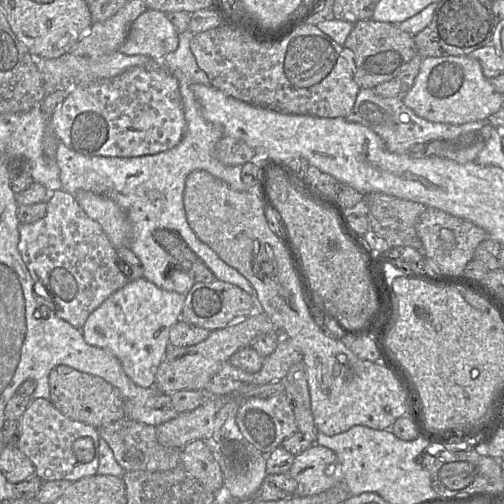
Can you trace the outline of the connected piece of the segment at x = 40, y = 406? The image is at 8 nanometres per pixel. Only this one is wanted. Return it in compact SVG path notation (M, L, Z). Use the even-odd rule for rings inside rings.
M45 398L32 399L21 420L21 436L17 447L31 460L36 476L44 481L69 480L98 474L99 429L72 420Z

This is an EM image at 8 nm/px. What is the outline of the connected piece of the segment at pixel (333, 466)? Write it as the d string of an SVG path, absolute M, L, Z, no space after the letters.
M317 443L295 456L288 474L298 483L296 496L299 497L319 494L343 482L337 455Z

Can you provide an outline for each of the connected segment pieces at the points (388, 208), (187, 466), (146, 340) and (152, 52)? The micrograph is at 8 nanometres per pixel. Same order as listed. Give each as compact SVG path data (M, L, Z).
M363 193L367 197L370 230L383 238L391 247L411 247L421 251L423 246L416 226L427 206L388 194Z
M203 440L188 443L180 450L181 466L210 492L217 493L223 487L223 473L211 444Z
M145 277L130 280L89 315L82 334L90 345L112 352L135 384L154 387L157 369L169 345L170 329L181 319L185 296L161 289Z
M147 9L132 23L119 51L129 56L143 55L163 61L165 55L177 49L178 43L179 33L166 14Z

